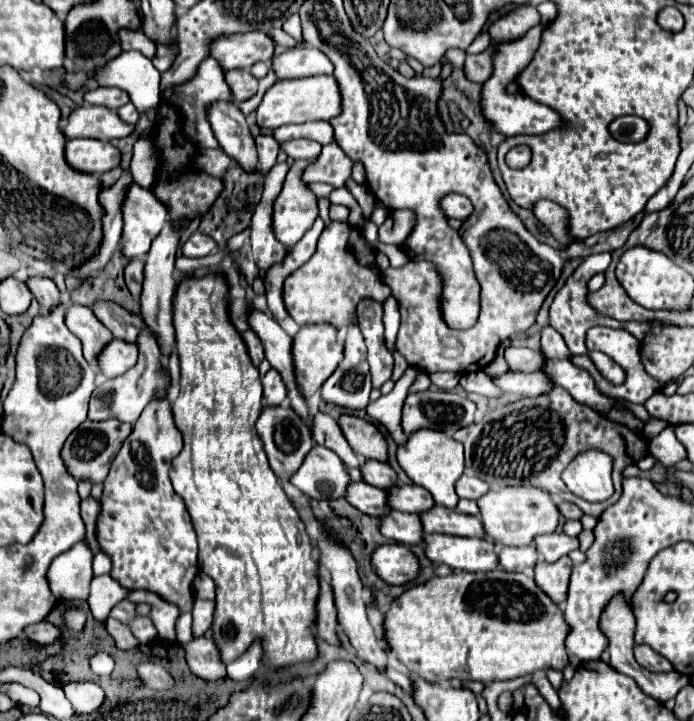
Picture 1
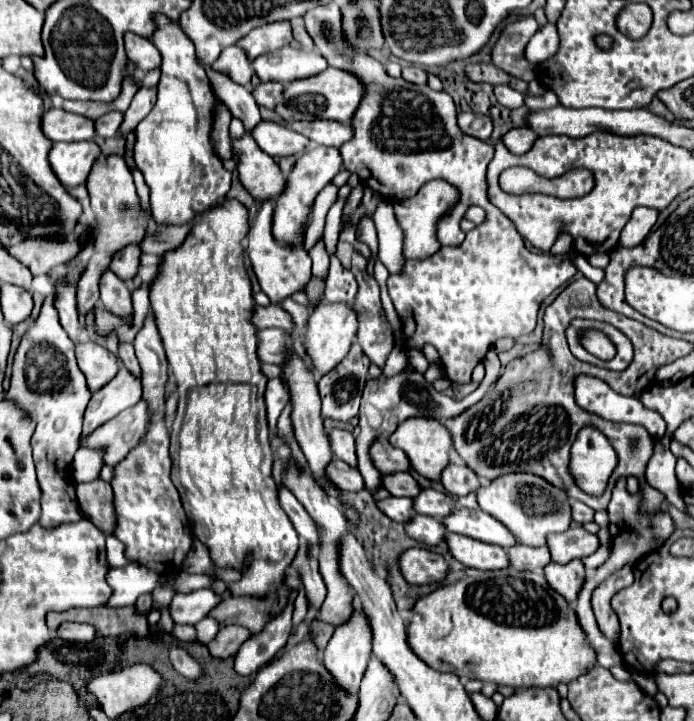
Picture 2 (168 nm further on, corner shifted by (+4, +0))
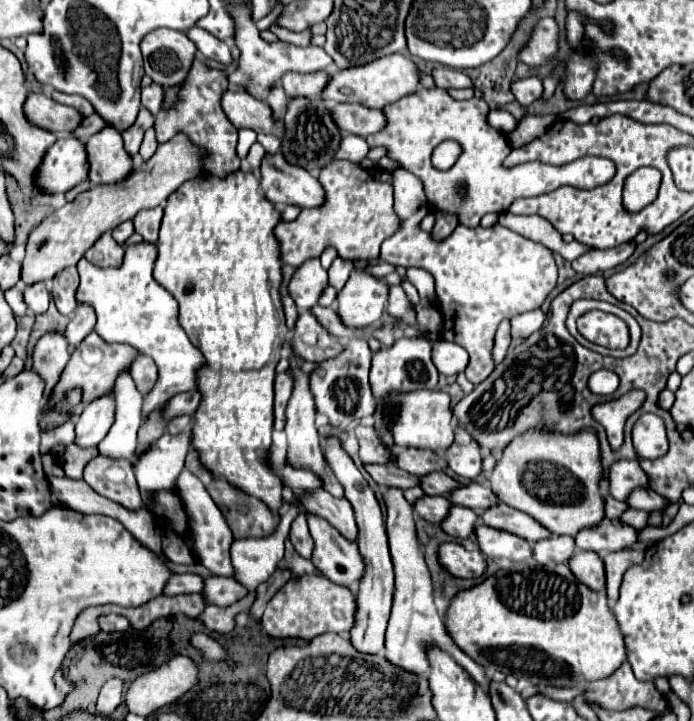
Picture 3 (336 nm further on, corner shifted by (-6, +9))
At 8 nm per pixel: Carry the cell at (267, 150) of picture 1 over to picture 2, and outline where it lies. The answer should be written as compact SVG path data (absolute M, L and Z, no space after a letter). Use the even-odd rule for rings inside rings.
M203 66L203 68L211 80L211 86L213 86L217 100L221 104L225 104L231 110L231 114L245 124L245 130L249 132L249 128L253 128L253 124L257 124L257 120L261 120L259 106L253 100L251 90L233 82L227 74L217 72L211 66Z

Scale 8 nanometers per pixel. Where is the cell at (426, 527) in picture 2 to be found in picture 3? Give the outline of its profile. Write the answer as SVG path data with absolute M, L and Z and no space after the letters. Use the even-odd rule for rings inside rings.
M453 505L451 515L447 515L447 519L441 523L441 529L451 537L465 539L465 537L473 535L473 525L477 519L479 519L479 515L475 511L467 509L467 507Z

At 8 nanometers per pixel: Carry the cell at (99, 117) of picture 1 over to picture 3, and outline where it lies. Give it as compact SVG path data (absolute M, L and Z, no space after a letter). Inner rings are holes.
M31 93L27 97L25 115L33 125L39 125L51 133L73 133L83 121L79 111L61 105L43 93Z

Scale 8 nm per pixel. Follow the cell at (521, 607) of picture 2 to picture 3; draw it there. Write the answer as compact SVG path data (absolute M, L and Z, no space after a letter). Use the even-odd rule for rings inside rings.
M497 561L499 571L489 579L459 591L443 615L443 623L455 645L465 651L475 663L485 669L501 671L517 679L527 679L533 685L579 687L603 677L609 677L625 661L625 643L613 613L607 607L605 593L595 593L579 583L567 565L541 565L535 561Z

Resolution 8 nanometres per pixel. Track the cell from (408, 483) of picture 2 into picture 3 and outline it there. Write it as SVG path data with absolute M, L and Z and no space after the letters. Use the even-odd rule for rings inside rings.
M431 473L431 475L421 477L421 489L425 491L425 495L443 495L445 497L455 487L457 487L457 481L453 481L445 473Z

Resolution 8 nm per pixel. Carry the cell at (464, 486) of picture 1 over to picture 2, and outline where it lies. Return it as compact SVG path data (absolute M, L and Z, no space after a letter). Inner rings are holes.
M453 462L441 472L441 484L455 498L467 496L469 492L475 492L479 488L477 474L469 466L459 466Z

